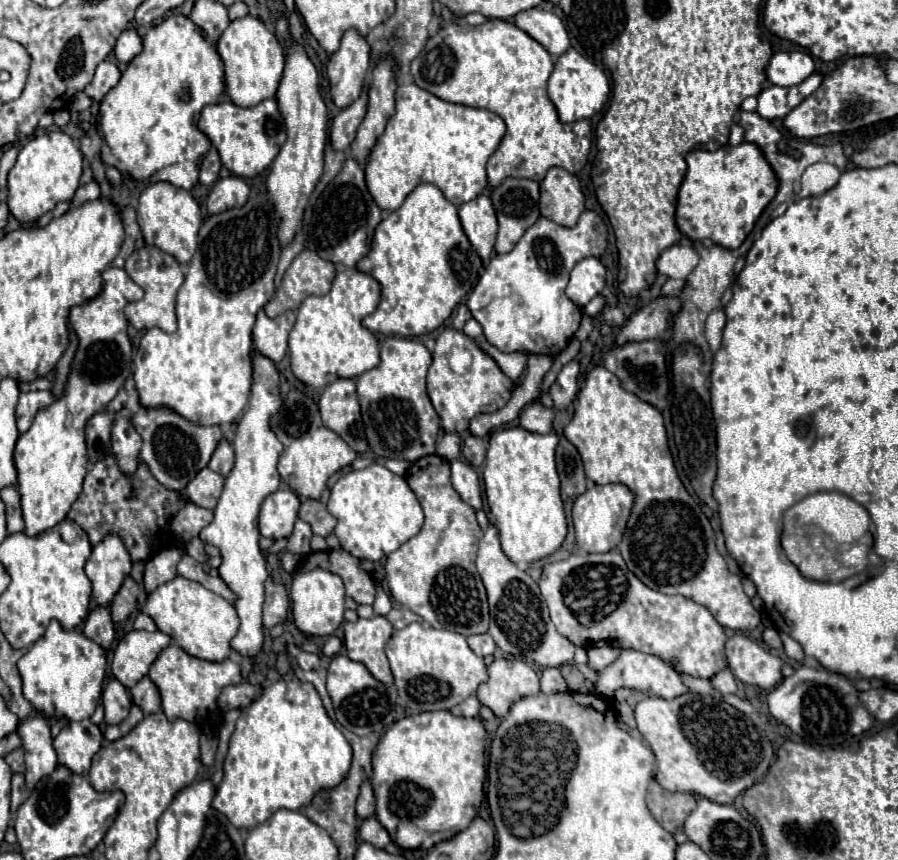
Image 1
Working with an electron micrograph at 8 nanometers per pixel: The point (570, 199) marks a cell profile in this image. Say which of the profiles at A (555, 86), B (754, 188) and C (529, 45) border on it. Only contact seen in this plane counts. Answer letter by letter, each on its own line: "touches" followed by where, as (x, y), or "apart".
A: apart
B: apart
C: touches (560, 168)

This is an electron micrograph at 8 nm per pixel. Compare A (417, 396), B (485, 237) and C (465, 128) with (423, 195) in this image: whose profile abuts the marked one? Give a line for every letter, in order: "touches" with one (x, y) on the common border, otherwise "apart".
A: touches (401, 336)
B: touches (468, 237)
C: touches (416, 186)

